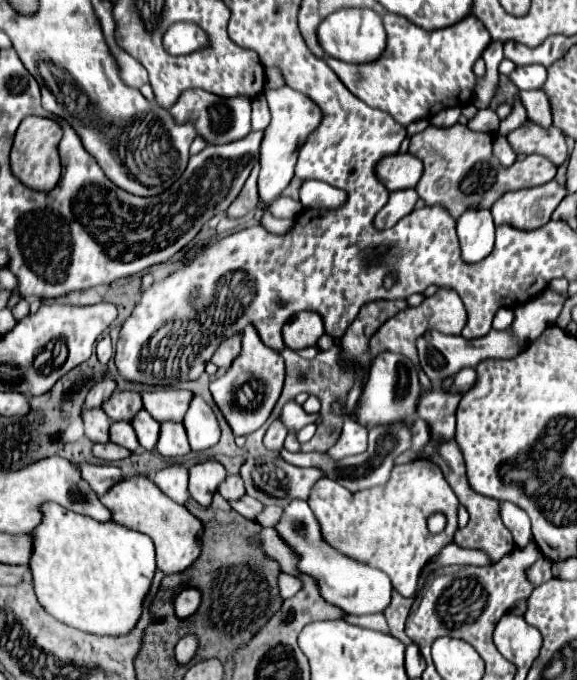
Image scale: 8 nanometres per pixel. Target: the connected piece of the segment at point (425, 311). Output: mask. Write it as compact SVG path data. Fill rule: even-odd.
M442 287L436 295L432 297L426 297L422 301L422 305L418 307L408 307L400 313L396 313L394 317L390 317L370 339L370 359L372 357L378 357L378 353L398 353L398 355L404 355L408 357L410 361L414 361L416 369L420 369L420 363L418 363L418 351L416 351L416 339L422 337L422 333L430 331L430 329L436 329L436 331L442 331L442 333L448 333L448 335L460 335L464 325L466 325L466 307L462 303L462 299L458 297L458 293L454 289L448 289L448 287Z

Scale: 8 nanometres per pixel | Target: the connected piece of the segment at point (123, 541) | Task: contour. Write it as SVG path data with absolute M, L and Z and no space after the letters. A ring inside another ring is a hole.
M56 503L42 505L44 519L34 529L30 569L40 605L58 621L98 635L124 637L140 621L156 573L150 537L114 521L98 523Z

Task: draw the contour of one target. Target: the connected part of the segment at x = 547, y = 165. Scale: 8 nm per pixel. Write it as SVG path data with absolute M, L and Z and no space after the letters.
M462 123L448 129L430 125L410 137L408 151L420 157L424 163L424 175L416 185L416 193L426 207L442 205L454 219L458 219L462 213L466 213L466 209L492 209L494 201L508 191L538 187L554 179L556 165L542 155L528 155L516 161L512 167L500 165L500 161L492 155L492 141L494 137L490 133L472 131Z

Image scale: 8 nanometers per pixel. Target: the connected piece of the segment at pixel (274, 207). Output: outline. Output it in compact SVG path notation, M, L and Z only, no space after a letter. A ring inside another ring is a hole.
M280 197L270 205L270 213L278 219L284 219L284 217L294 219L300 211L302 211L302 205L290 197Z

